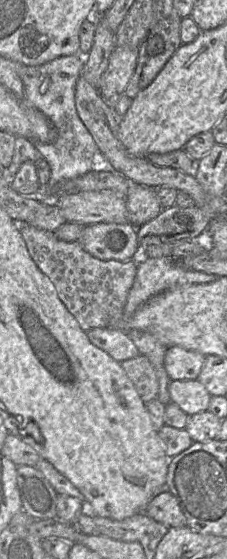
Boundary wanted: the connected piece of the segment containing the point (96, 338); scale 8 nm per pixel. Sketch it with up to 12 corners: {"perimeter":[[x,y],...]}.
{"perimeter":[[122,326],[86,331],[118,362],[140,354]]}

